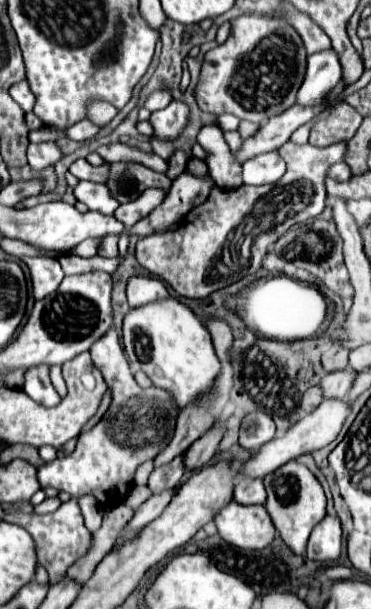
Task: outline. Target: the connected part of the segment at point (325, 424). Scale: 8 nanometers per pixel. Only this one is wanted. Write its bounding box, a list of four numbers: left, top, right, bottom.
[241,398,351,478]

